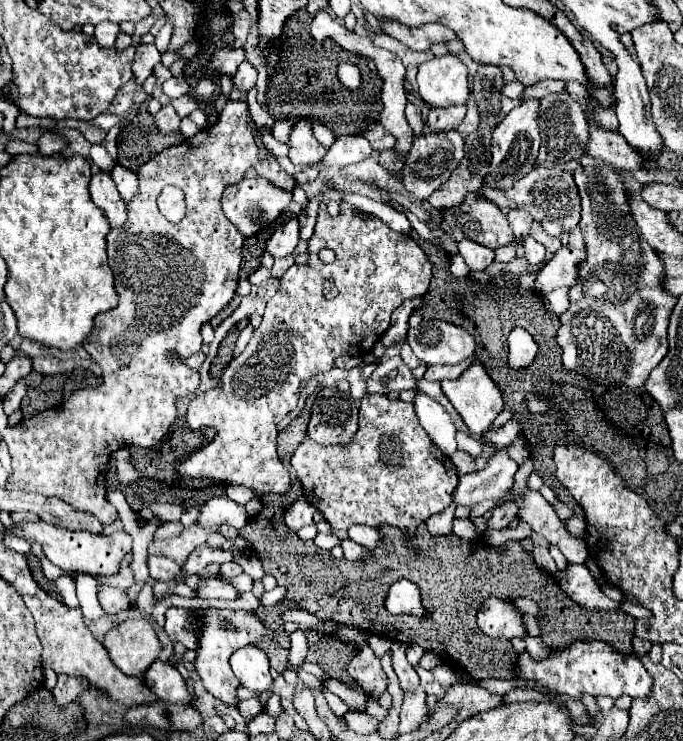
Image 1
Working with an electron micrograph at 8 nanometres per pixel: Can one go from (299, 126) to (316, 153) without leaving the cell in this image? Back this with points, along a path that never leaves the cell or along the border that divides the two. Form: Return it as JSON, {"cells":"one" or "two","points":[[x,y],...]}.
{"cells":"one","points":[[302,143]]}

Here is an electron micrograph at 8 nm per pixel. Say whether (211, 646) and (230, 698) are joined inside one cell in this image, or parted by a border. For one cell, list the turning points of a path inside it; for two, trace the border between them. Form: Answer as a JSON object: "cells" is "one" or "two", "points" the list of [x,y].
{"cells":"one","points":[[221,689]]}

